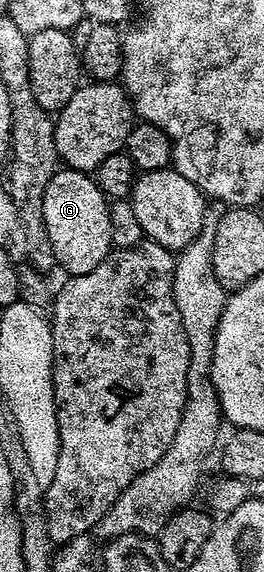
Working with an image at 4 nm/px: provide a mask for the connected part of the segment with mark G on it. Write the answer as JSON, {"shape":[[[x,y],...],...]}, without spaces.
{"shape":[[[65,167],[52,173],[44,195],[44,225],[56,264],[64,267],[69,277],[90,274],[107,258],[112,248],[109,207],[109,201],[87,171]]]}

